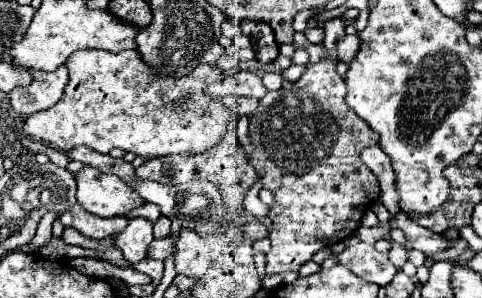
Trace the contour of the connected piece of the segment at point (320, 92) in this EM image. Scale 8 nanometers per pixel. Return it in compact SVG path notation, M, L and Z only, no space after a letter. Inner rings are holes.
M341 18L325 22L323 48L327 50L327 54L319 62L307 62L305 72L297 82L283 82L281 90L267 92L261 98L255 114L251 114L249 118L251 142L255 146L251 164L261 174L263 186L275 194L275 202L269 208L273 230L269 234L271 250L267 252L267 274L299 270L307 260L313 258L317 250L329 248L355 234L363 214L367 212L371 202L379 198L379 180L359 158L361 146L377 144L377 134L373 134L373 130L369 130L369 126L365 126L365 122L361 122L361 118L357 118L357 114L349 110L345 102L347 86L345 80L337 74L337 40L343 36L345 24ZM281 168L285 168L287 172L281 174Z

